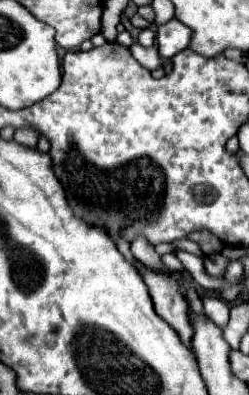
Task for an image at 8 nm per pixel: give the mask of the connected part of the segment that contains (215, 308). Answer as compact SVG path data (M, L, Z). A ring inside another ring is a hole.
M202 297L204 315L214 321L218 327L224 327L230 317L230 305L220 297Z

